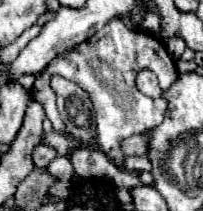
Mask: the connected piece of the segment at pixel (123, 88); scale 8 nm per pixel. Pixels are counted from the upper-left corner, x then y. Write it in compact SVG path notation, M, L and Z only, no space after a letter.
M120 19L108 21L108 25L104 29L100 29L98 33L94 33L88 41L76 45L66 55L56 57L44 69L44 73L36 79L34 89L32 89L32 97L44 105L46 117L52 121L54 129L64 135L66 125L60 119L56 105L56 95L50 87L50 79L52 79L52 75L60 75L60 77L70 79L76 85L80 85L92 97L94 113L96 113L96 121L98 121L98 129L96 129L96 135L94 135L92 141L98 143L100 151L120 171L124 171L128 175L140 175L140 171L132 171L132 169L126 167L126 155L122 151L122 143L130 135L148 133L154 127L158 127L164 121L164 113L168 109L168 101L164 97L152 99L152 97L146 97L138 91L136 75L138 75L140 69L150 69L150 71L158 73L158 83L160 83L162 91L166 91L178 79L174 59L168 55L162 41L156 41L156 37L152 37L144 31L128 29L124 25L124 21L120 21Z

